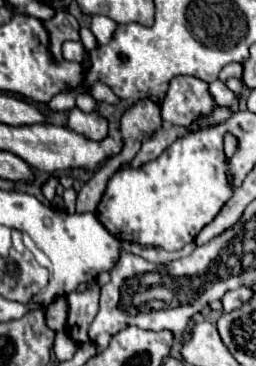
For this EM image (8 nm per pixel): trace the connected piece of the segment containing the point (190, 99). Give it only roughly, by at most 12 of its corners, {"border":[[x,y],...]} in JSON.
{"border":[[174,77],[162,119],[188,125],[210,113],[214,99],[196,77]]}

